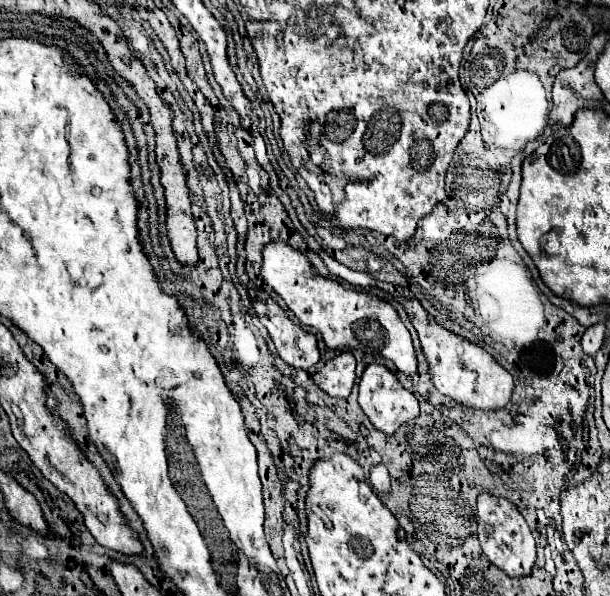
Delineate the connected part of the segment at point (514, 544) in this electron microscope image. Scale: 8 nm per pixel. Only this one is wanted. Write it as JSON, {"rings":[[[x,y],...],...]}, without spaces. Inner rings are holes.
{"rings":[[[484,492],[478,496],[476,516],[478,516],[478,540],[480,540],[480,546],[486,554],[486,558],[496,568],[506,572],[510,578],[528,576],[536,562],[536,540],[524,520],[524,516],[518,512],[516,504],[512,504],[506,498],[498,498],[498,496]]]}

